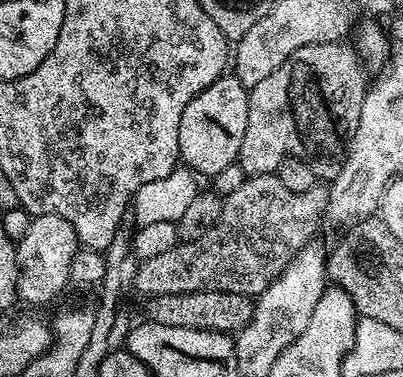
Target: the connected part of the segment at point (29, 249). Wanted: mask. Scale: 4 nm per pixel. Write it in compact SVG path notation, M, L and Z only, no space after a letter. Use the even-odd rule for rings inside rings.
M56 213L32 216L25 239L17 242L20 276L18 300L27 305L49 304L63 288L68 288L69 267L80 248L79 236L69 219L61 219L61 215Z

